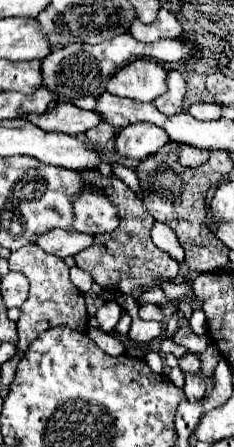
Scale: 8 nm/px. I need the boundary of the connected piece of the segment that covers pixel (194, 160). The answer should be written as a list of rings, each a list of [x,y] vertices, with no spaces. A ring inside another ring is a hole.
[[[180,144],[180,148],[178,148],[178,162],[186,168],[196,168],[200,164],[206,164],[208,156],[210,156],[208,150],[194,148],[194,146],[188,146],[188,144]]]

